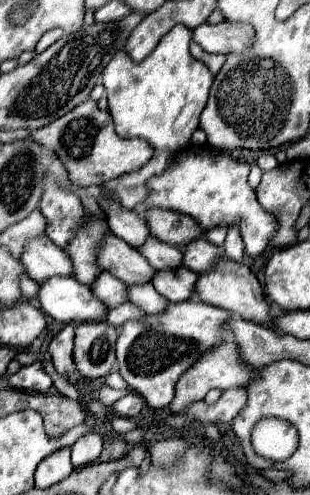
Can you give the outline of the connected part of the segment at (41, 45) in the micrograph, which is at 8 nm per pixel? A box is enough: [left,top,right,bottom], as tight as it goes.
[36,29,64,53]

